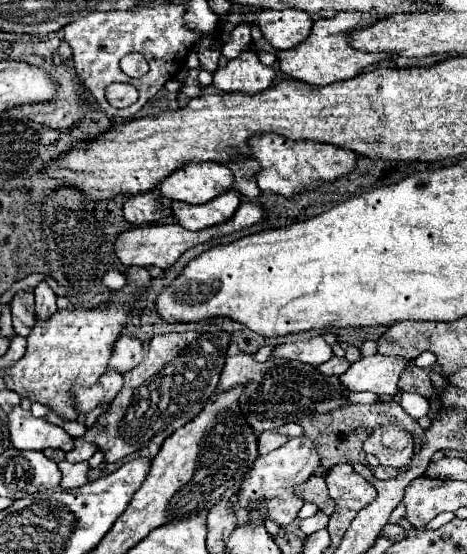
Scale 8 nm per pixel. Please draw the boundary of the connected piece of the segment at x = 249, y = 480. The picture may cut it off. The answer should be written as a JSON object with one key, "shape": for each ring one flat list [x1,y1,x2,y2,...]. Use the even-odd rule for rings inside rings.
{"shape":[[305,436,291,438,281,448,277,448,265,456,259,456,255,460,255,466,251,466,251,474,241,482,237,502,233,504,233,512,237,516,237,526,255,524,255,522,263,524,263,516,259,512,261,508,265,508,269,518,273,522,277,522,281,528,289,526,297,518,297,512,303,506,303,500,295,494,295,486,303,484,311,474,315,474,317,468,319,468,319,454,317,454,313,442],[253,500,261,500,257,508,249,506]]}

